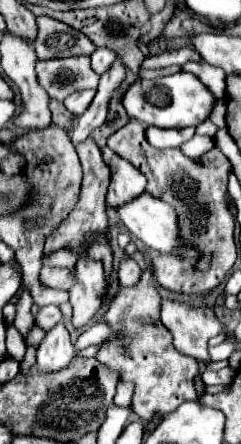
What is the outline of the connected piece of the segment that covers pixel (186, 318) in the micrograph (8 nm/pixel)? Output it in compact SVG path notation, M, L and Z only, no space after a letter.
M163 300L161 322L173 334L173 344L181 354L187 354L203 364L211 364L207 342L223 328L211 308L191 308Z

